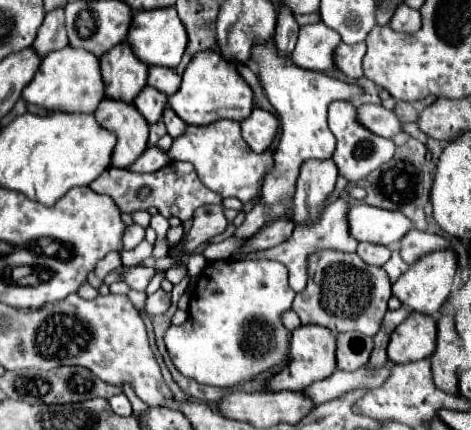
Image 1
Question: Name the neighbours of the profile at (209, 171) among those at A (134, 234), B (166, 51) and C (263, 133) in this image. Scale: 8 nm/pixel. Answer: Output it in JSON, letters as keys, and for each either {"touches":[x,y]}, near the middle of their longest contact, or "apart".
{"A":"apart","B":"apart","C":{"touches":[247,142]}}

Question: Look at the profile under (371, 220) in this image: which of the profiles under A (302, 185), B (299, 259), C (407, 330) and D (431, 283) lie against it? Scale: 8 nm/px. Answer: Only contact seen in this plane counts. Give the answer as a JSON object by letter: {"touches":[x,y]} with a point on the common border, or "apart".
{"A":"apart","B":{"touches":[349,225]},"C":"apart","D":"apart"}

